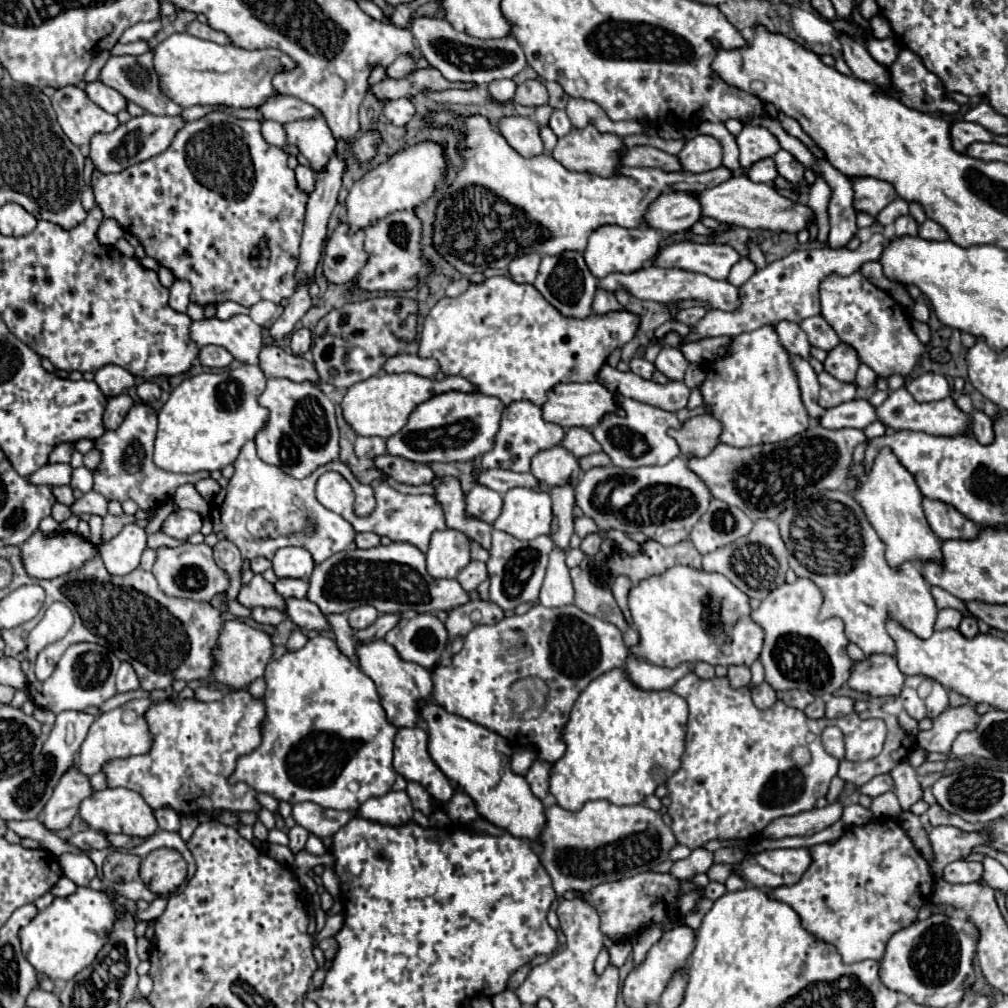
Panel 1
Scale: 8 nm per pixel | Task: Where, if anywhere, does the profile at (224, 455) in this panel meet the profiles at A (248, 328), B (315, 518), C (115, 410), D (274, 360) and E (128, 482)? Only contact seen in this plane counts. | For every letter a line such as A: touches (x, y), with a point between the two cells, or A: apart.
A: touches (250, 364)
B: touches (241, 448)
C: apart
D: touches (262, 371)
E: touches (153, 447)

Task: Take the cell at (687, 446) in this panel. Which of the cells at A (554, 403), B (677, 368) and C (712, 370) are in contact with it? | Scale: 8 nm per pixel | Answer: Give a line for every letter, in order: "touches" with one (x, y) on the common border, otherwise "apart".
A: apart
B: apart
C: touches (720, 422)

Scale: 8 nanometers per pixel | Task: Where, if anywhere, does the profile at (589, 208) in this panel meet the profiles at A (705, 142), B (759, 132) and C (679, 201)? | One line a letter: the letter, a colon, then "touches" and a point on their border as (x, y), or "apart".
A: touches (721, 154)
B: touches (739, 152)
C: touches (662, 195)

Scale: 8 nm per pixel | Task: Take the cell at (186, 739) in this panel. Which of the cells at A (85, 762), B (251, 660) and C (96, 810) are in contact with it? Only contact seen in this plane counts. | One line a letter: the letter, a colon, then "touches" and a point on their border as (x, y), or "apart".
A: touches (135, 754)
B: touches (236, 689)
C: touches (136, 792)

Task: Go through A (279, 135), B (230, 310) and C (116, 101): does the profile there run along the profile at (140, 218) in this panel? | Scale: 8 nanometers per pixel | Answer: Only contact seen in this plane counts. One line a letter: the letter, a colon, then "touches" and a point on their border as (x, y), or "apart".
A: touches (266, 140)
B: touches (234, 302)
C: apart

